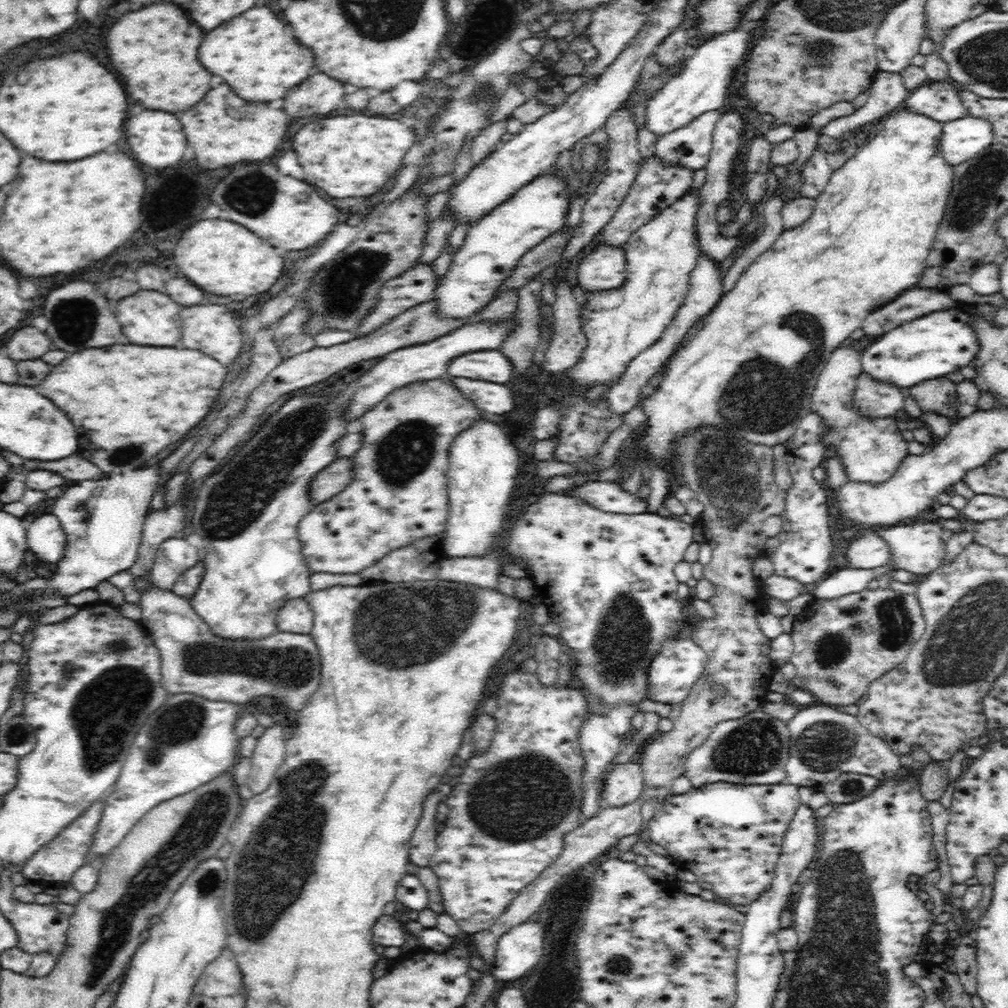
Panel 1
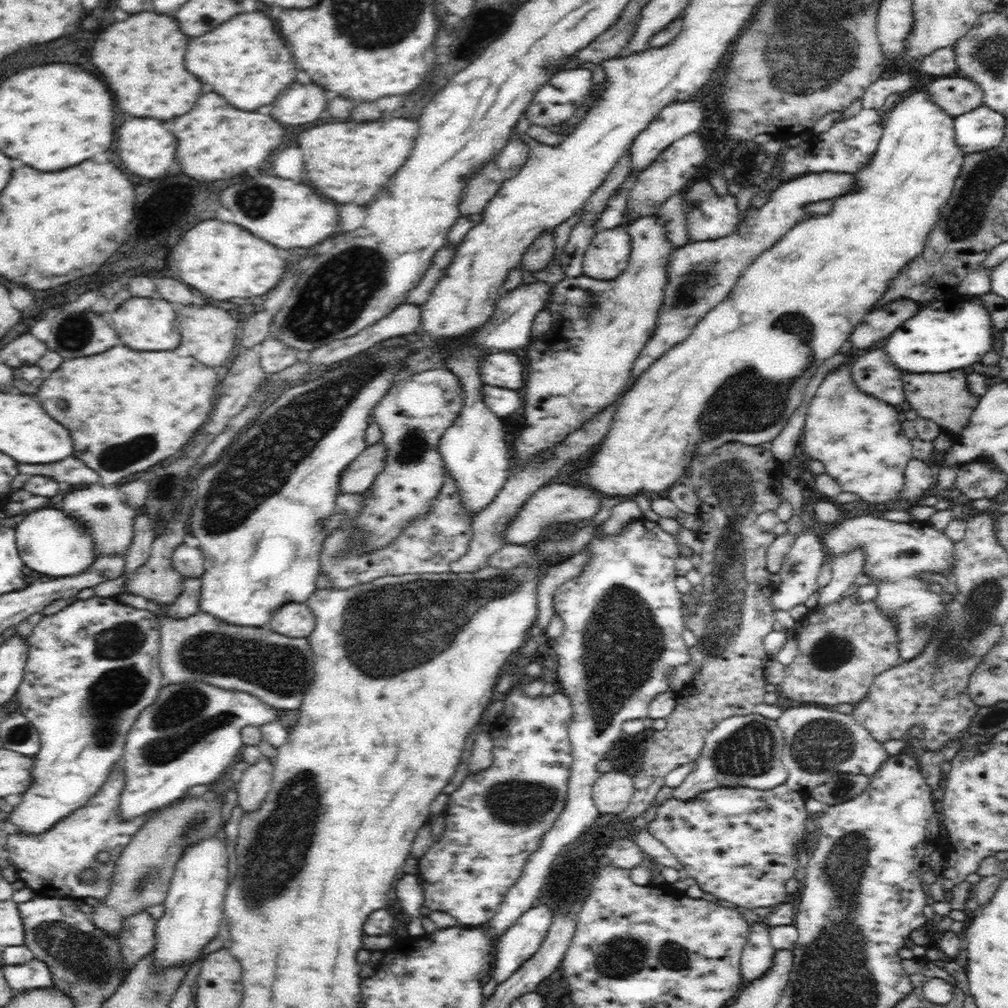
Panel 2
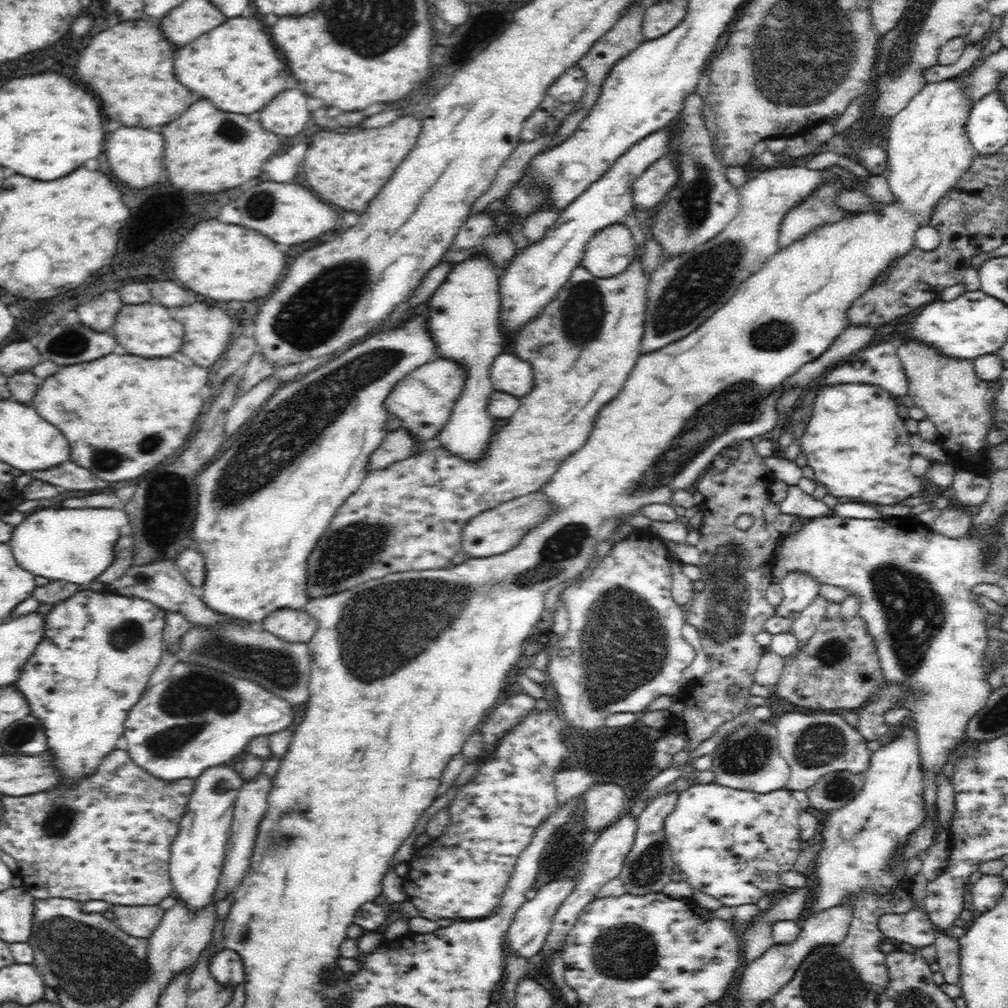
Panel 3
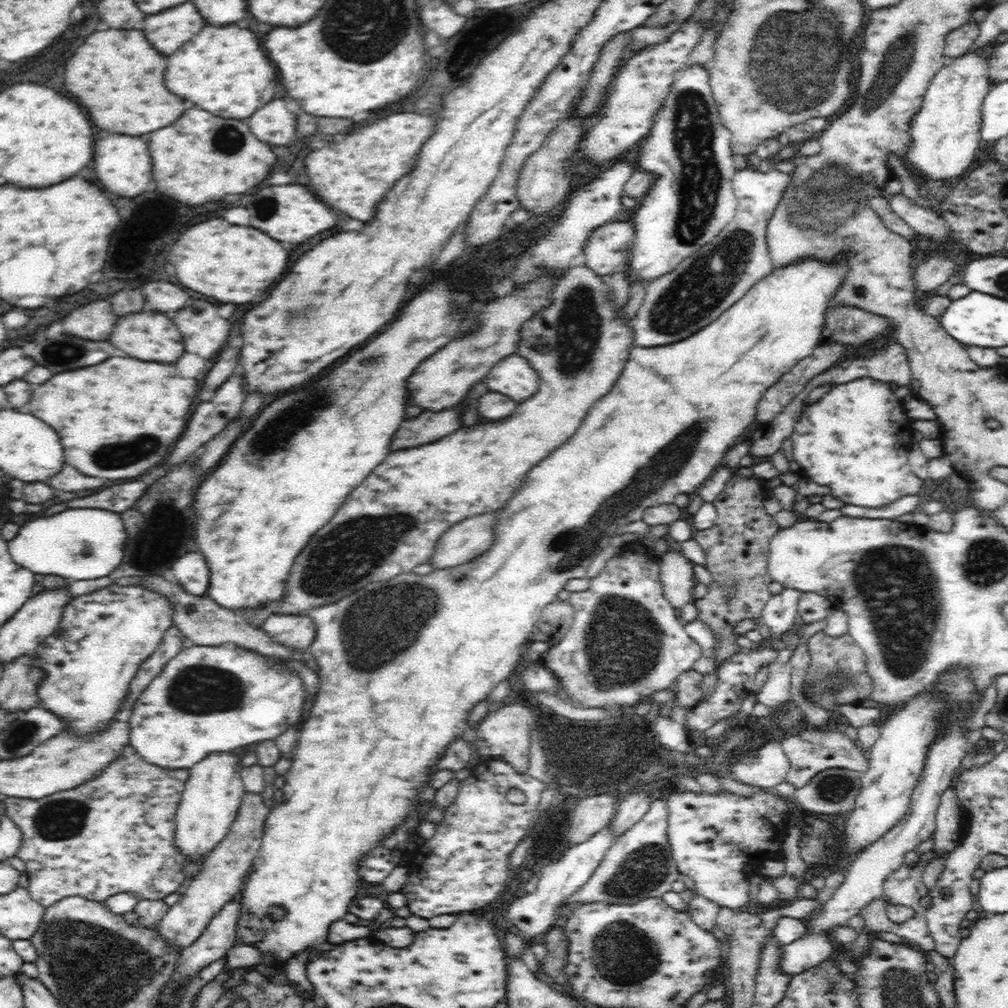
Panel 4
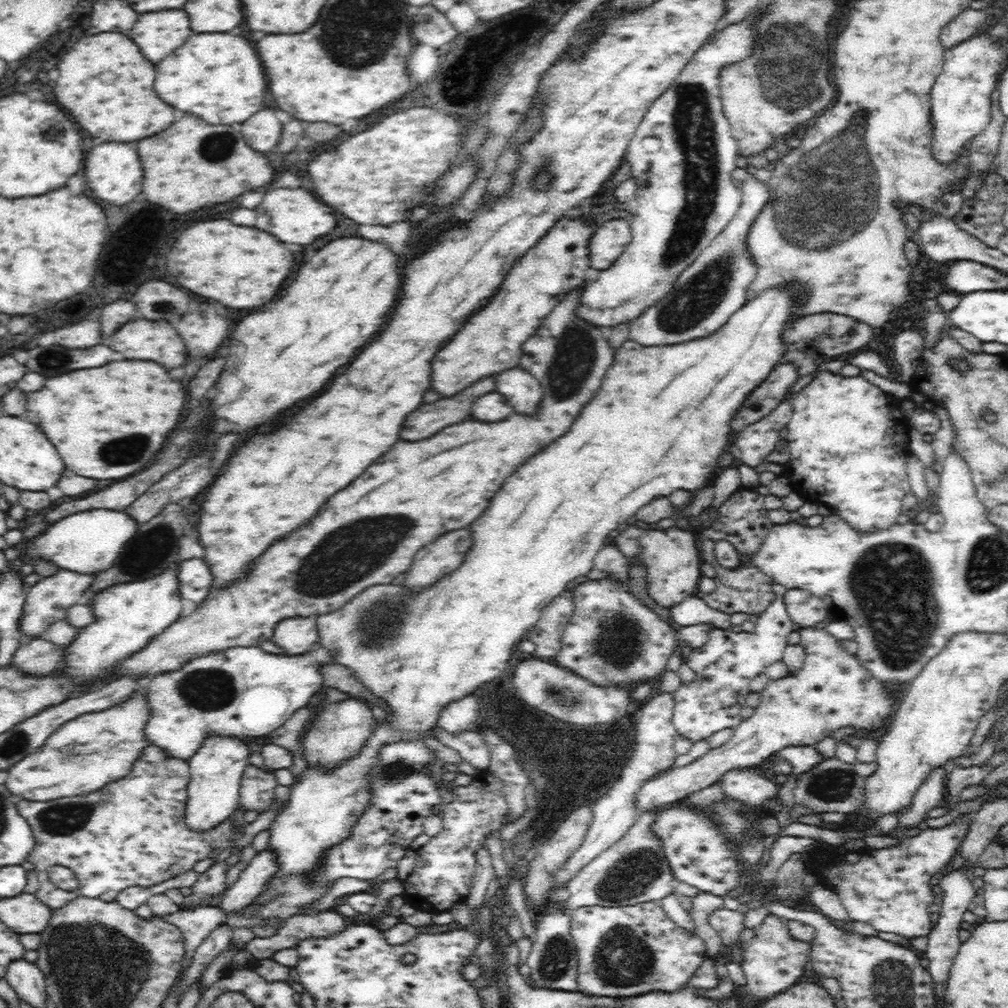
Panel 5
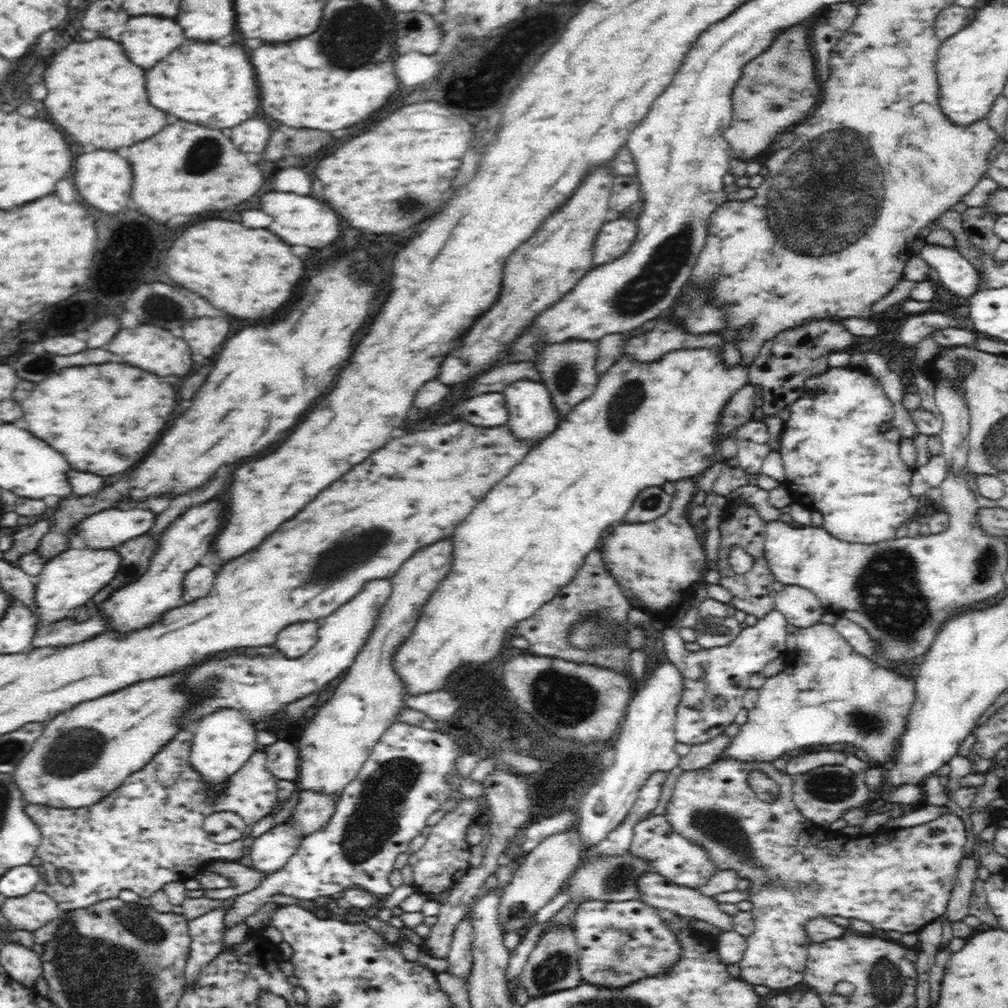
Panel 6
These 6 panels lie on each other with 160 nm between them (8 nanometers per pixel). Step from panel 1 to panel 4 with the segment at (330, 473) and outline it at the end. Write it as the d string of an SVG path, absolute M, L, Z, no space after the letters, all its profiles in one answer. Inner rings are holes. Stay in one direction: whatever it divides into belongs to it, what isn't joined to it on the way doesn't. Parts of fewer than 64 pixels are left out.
M462 402L442 412L422 410L418 416L406 418L402 422L398 432L394 434L390 448L400 450L404 446L414 448L428 442L436 442L460 428L462 412L464 412Z

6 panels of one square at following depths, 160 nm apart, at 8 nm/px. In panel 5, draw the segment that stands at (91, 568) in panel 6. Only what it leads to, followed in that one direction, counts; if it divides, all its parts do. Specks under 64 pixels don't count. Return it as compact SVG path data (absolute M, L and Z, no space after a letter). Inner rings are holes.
M58 569L58 574L43 578L36 584L27 588L27 598L24 604L22 618L20 618L20 631L25 642L31 638L42 637L46 629L54 622L64 621L66 612L72 606L83 602L86 588L91 588L95 574L79 574L68 569Z

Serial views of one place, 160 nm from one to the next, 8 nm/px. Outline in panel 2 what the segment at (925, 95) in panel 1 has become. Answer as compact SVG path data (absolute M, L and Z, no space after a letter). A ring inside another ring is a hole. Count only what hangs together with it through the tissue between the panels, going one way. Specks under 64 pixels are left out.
M936 77L926 83L931 100L953 118L983 105L983 90L970 78Z

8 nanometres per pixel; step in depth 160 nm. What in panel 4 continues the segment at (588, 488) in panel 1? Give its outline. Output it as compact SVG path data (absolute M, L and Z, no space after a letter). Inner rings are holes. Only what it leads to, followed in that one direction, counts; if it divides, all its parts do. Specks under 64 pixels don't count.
M497 511L470 516L462 520L462 522L455 524L453 527L450 527L437 540L433 555L429 560L430 565L435 570L453 568L468 563L469 560L480 556L495 541L493 526L496 524L496 521Z

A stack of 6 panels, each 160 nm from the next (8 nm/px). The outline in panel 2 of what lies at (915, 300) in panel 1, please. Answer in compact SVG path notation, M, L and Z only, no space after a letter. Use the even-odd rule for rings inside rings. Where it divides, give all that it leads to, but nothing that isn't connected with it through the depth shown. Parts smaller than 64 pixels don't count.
M905 298L892 300L892 302L884 304L882 308L866 313L865 319L857 324L857 327L852 331L852 336L849 336L849 340L856 348L872 347L882 338L890 336L923 306L924 303L906 300Z

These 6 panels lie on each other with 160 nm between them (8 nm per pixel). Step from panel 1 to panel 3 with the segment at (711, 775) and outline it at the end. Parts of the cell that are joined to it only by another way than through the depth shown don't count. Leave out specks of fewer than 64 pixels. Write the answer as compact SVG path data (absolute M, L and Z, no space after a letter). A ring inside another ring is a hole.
M749 720L730 733L715 748L712 755L712 767L715 779L712 783L720 786L766 794L784 789L790 776L790 767L778 748L778 731L774 723ZM678 792L663 793L655 797L651 803L645 806L641 815L637 818L637 831L633 840L631 851L624 858L624 864L617 876L624 884L625 892L632 896L644 896L644 894L662 892L662 888L672 882L674 861L670 852L670 845L664 835L664 820L676 806Z

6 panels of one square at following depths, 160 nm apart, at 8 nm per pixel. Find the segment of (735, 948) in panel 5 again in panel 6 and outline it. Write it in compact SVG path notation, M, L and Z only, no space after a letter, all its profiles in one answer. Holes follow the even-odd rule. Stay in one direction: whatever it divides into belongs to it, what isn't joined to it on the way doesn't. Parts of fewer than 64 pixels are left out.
M652 871L644 873L640 878L637 878L636 884L639 888L639 899L654 908L665 908L666 910L672 910L672 912L682 917L704 920L704 922L709 922L714 924L716 928L720 928L721 932L734 931L733 916L720 910L717 901L712 899L712 897L701 894L697 888L688 888L674 884L658 872Z

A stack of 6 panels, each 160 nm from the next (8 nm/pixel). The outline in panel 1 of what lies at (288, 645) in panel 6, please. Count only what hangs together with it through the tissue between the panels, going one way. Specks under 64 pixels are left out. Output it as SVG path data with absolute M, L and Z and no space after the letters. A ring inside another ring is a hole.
M303 599L290 600L278 612L276 625L279 632L310 634L313 627L312 610Z

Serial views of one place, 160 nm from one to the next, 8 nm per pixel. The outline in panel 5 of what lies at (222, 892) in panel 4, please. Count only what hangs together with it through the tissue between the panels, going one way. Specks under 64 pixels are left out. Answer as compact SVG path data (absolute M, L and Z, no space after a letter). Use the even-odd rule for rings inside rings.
M225 860L224 862L213 864L206 872L199 874L198 880L195 882L194 886L191 887L192 893L184 898L184 902L191 902L191 906L193 907L182 911L189 911L196 907L203 907L204 903L202 902L206 902L207 898L222 893L226 888L226 872L229 869L230 866Z

